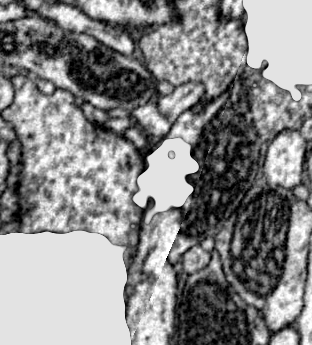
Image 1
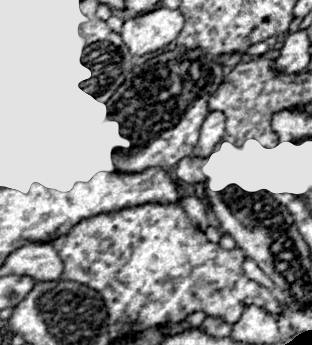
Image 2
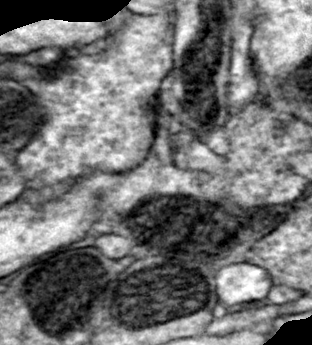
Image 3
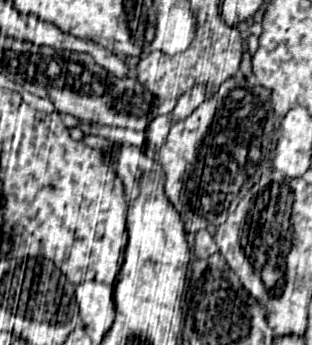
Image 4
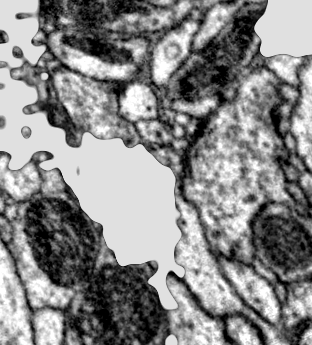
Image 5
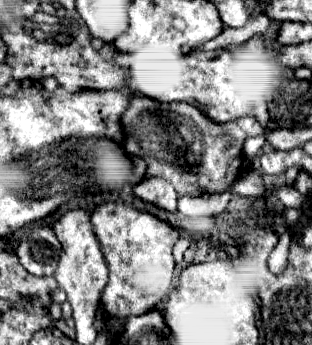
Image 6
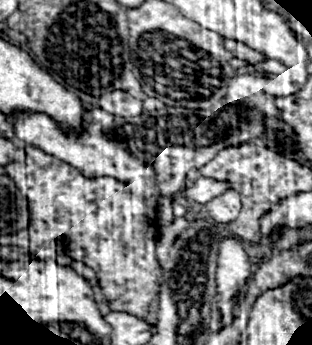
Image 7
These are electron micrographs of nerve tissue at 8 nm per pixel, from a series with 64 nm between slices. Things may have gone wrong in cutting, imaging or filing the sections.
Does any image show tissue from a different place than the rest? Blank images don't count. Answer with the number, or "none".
6

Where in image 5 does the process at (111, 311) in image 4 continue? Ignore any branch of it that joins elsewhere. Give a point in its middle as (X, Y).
(248, 337)

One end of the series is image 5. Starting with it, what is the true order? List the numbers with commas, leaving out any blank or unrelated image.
5, 7, 3, 1, 2, 4

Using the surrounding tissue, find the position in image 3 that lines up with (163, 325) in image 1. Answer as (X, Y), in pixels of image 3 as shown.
(40, 245)

